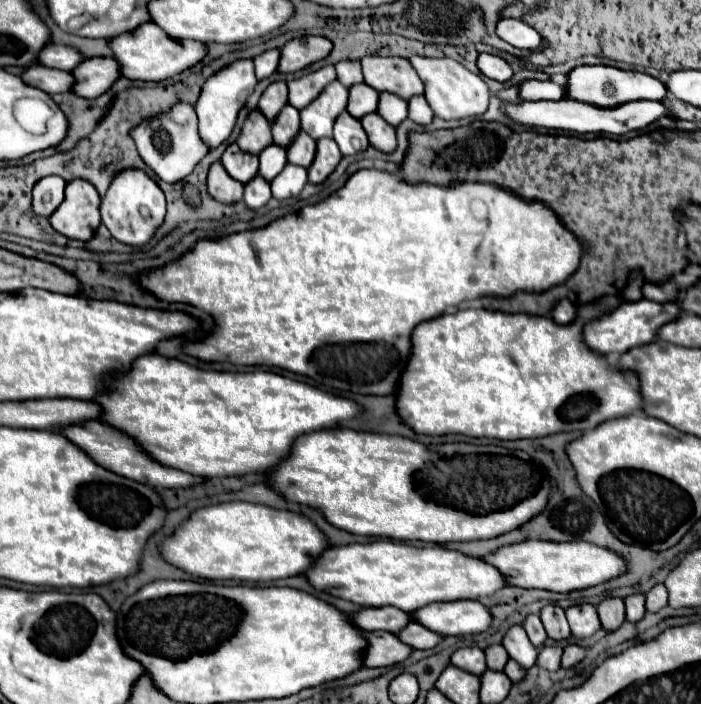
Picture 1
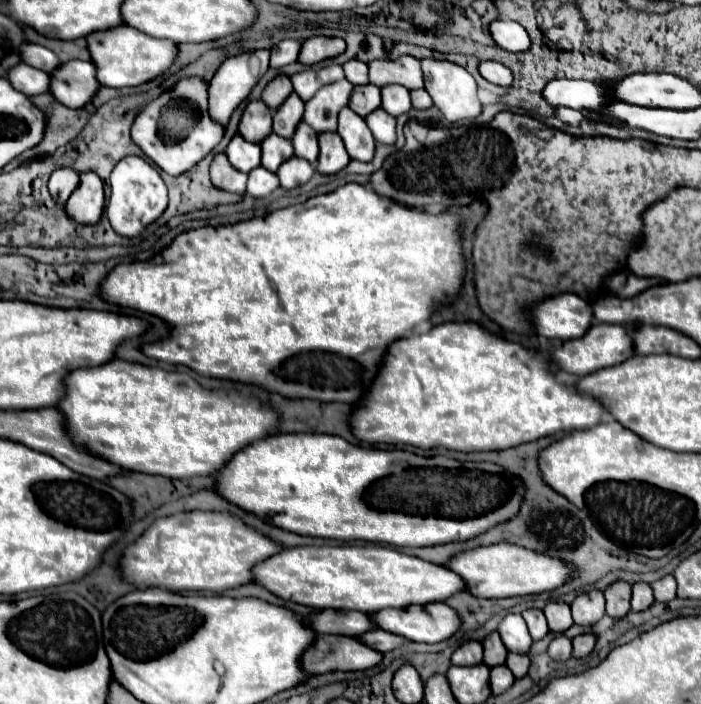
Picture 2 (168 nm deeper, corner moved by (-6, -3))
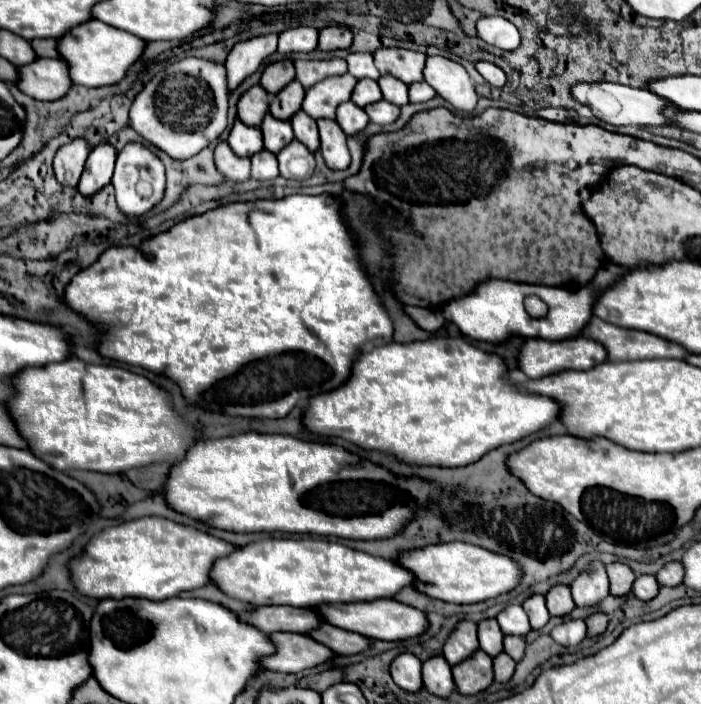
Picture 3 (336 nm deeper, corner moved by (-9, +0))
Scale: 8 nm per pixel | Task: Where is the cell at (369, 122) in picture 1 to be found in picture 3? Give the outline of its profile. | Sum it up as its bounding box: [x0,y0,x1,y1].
[364,100,400,126]

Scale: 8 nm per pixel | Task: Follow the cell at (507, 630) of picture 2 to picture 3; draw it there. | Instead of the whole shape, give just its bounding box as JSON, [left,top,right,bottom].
[496,604,530,636]

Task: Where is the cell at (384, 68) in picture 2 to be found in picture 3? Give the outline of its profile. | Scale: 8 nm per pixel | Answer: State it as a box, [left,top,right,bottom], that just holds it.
[374,48,426,84]

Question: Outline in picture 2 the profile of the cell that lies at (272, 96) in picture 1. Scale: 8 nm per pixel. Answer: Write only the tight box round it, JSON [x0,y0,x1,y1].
[263,75,293,111]

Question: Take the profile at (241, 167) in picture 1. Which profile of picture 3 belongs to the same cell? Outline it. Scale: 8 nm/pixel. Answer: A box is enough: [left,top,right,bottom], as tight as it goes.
[228,118,262,158]

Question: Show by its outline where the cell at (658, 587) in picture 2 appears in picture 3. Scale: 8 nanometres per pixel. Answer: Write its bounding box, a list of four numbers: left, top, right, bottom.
[656,562,684,586]

